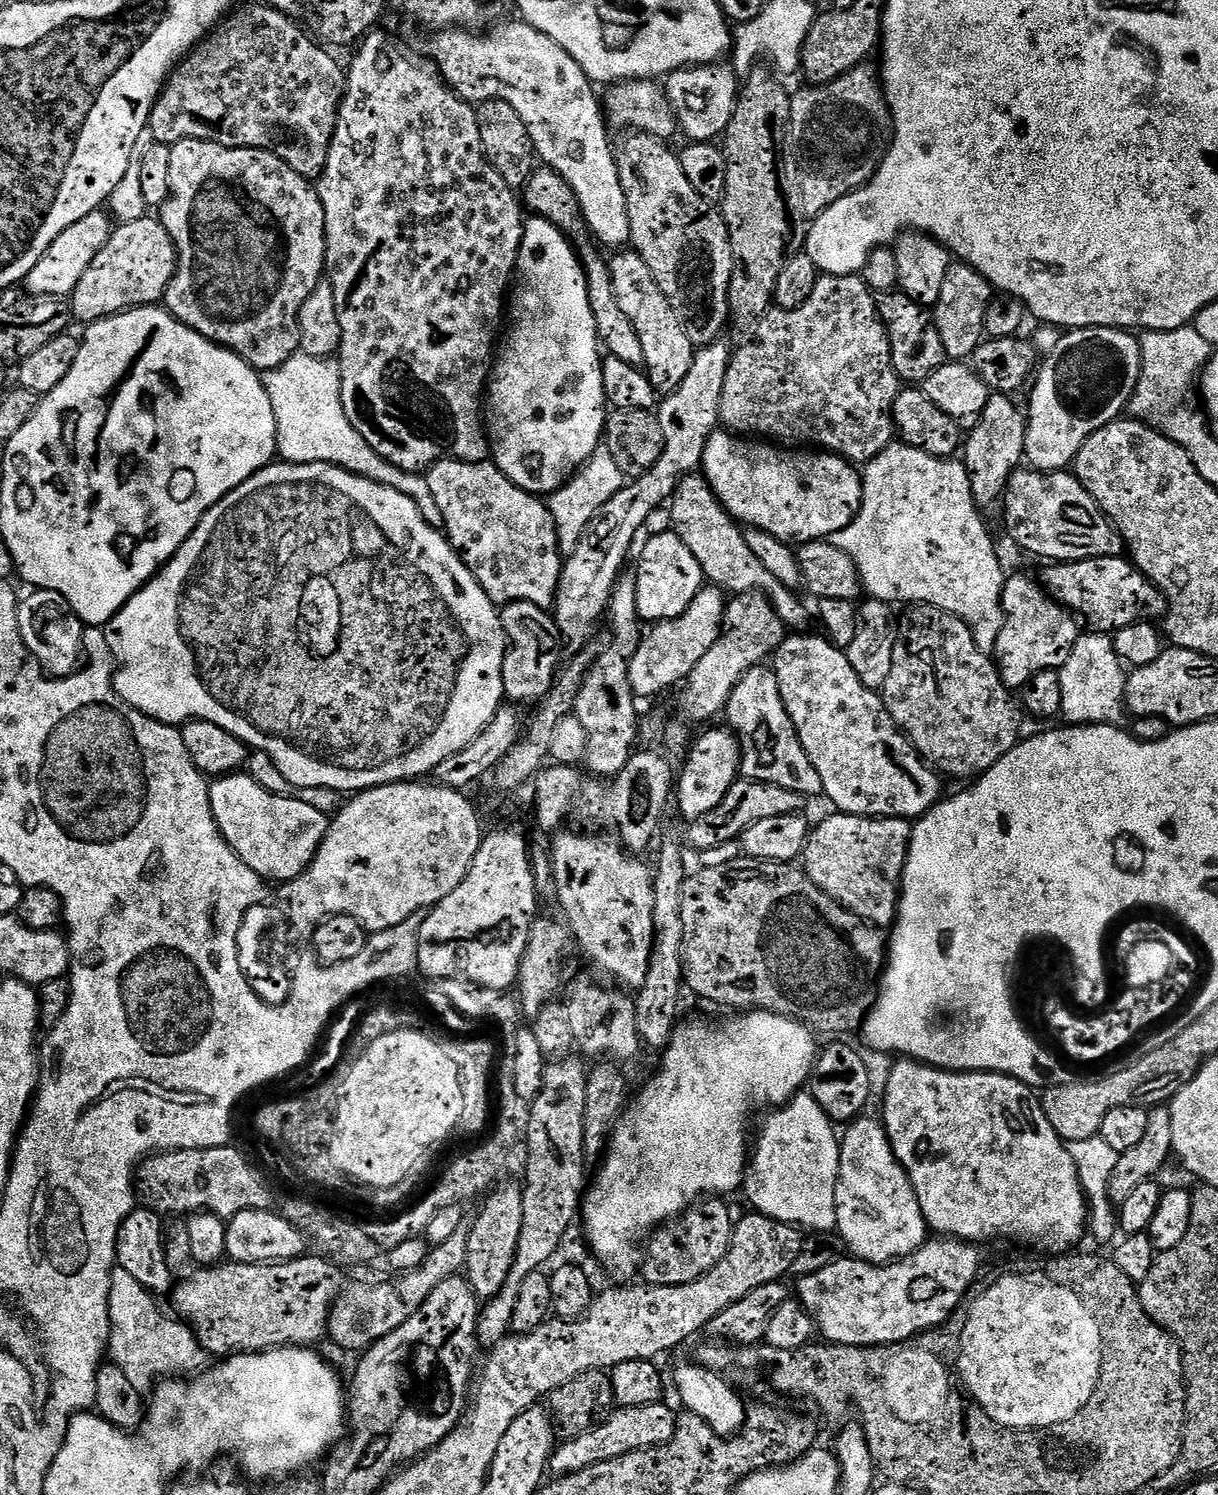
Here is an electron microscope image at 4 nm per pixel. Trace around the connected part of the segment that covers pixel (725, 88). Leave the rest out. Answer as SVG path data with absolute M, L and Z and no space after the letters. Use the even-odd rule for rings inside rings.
M717 62L714 64L698 64L690 68L679 68L677 72L668 73L662 87L672 103L672 110L676 113L676 123L681 133L688 135L692 142L712 142L723 137L724 131L730 126L730 118L736 109L738 95L738 72L731 63Z

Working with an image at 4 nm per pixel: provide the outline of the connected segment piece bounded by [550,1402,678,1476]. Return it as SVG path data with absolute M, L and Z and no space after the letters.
M668 1402L633 1408L617 1407L605 1424L598 1424L591 1432L575 1436L572 1440L557 1443L550 1457L551 1471L554 1470L553 1473L561 1476L568 1476L572 1472L586 1470L598 1462L630 1454L639 1448L653 1448L670 1442L674 1438L677 1419L678 1412L675 1412Z

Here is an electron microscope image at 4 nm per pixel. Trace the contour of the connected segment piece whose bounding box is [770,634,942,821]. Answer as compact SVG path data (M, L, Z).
M808 634L785 635L771 657L770 667L778 678L782 702L786 706L786 714L790 714L790 722L794 722L802 750L806 750L810 766L818 770L818 778L822 778L823 795L828 796L836 812L851 816L897 816L910 821L925 816L942 799L941 777L936 769L925 764L894 718L888 716L881 693L862 686L862 678L854 674L847 651L837 648L827 635L804 635Z

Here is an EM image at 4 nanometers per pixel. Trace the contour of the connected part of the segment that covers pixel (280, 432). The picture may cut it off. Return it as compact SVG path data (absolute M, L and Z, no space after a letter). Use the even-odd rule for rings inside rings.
M299 351L291 356L285 364L274 370L263 373L266 394L270 394L270 402L276 419L276 451L281 461L290 464L333 464L336 468L344 468L367 480L378 482L382 486L390 486L398 490L398 494L406 494L418 506L422 518L431 528L443 529L442 514L438 510L438 502L434 502L434 494L430 494L427 475L418 472L407 472L382 458L374 450L370 450L370 442L350 426L350 418L346 418L346 410L342 406L340 393L340 365L335 359L323 356L308 356Z

